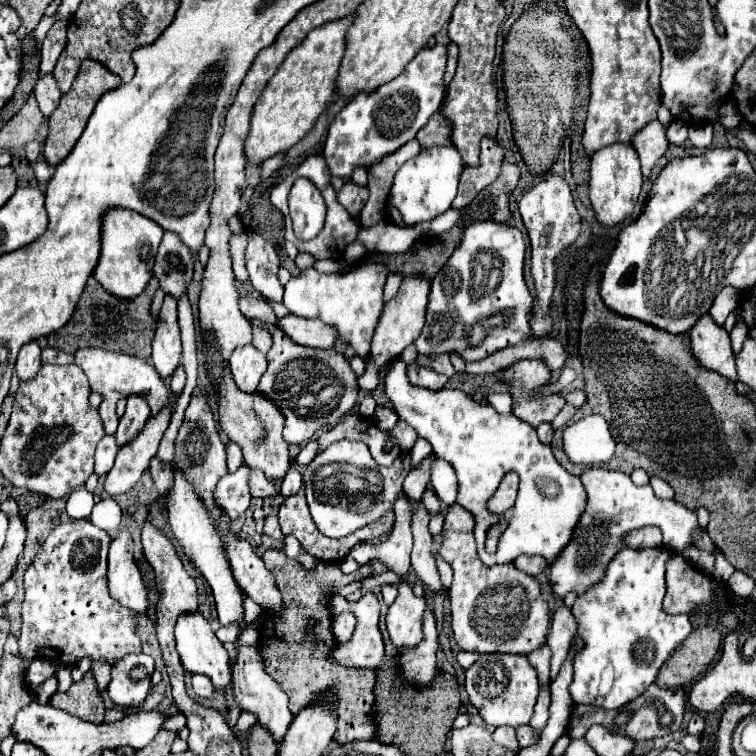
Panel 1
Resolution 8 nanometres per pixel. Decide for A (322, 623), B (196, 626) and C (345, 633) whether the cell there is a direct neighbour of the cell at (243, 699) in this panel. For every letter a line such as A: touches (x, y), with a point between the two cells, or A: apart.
A: touches (283, 691)
B: touches (230, 673)
C: apart

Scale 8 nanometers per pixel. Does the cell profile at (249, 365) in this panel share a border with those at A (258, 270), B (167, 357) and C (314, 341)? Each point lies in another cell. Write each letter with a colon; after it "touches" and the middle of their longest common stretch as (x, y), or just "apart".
A: apart
B: apart
C: apart

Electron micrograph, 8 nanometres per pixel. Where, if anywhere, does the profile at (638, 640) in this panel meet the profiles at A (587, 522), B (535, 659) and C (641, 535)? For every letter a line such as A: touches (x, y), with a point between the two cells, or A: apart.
A: touches (601, 574)
B: apart
C: touches (641, 549)

